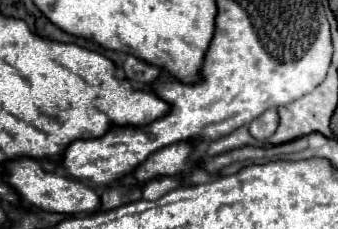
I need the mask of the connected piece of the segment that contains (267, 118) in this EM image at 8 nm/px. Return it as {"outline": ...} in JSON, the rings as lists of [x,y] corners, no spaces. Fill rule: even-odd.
{"outline":[[[267,110],[265,114],[261,114],[259,118],[255,118],[249,124],[249,132],[257,140],[267,140],[269,136],[275,134],[277,126],[279,126],[279,114],[277,114],[277,110]]]}

